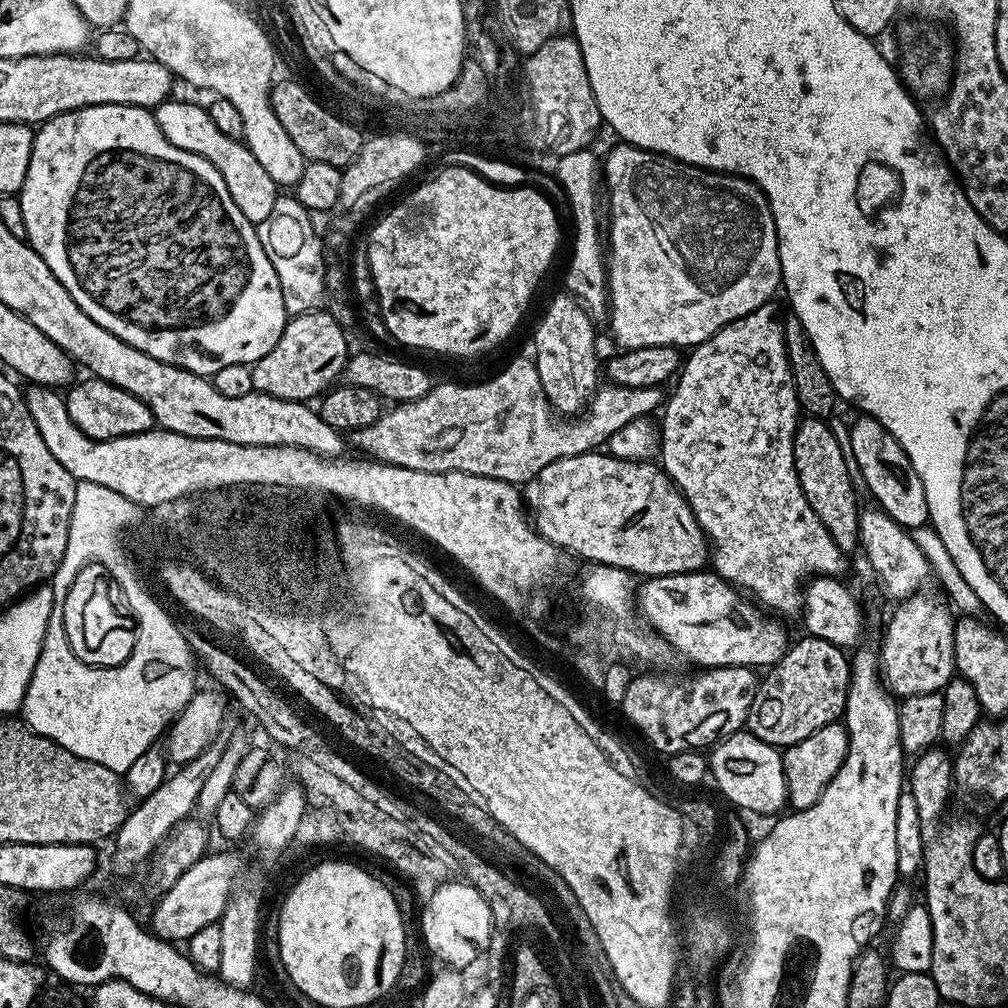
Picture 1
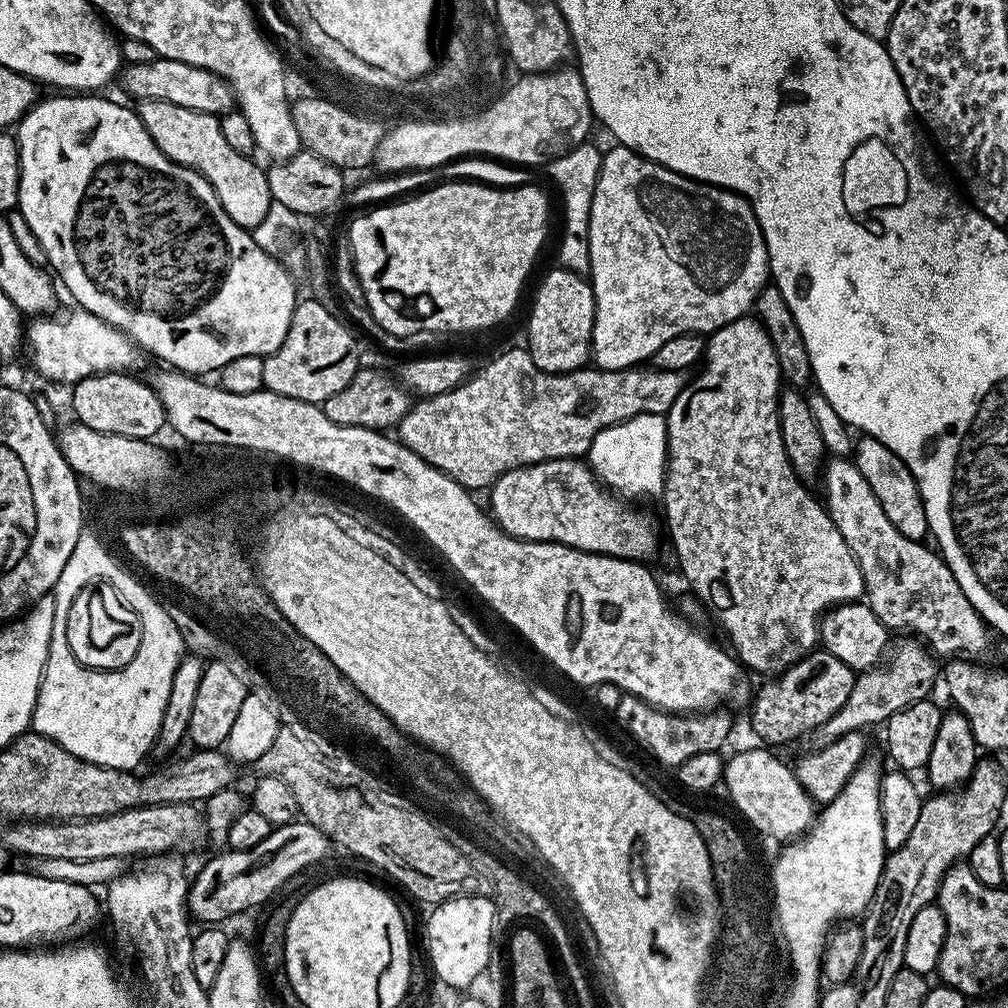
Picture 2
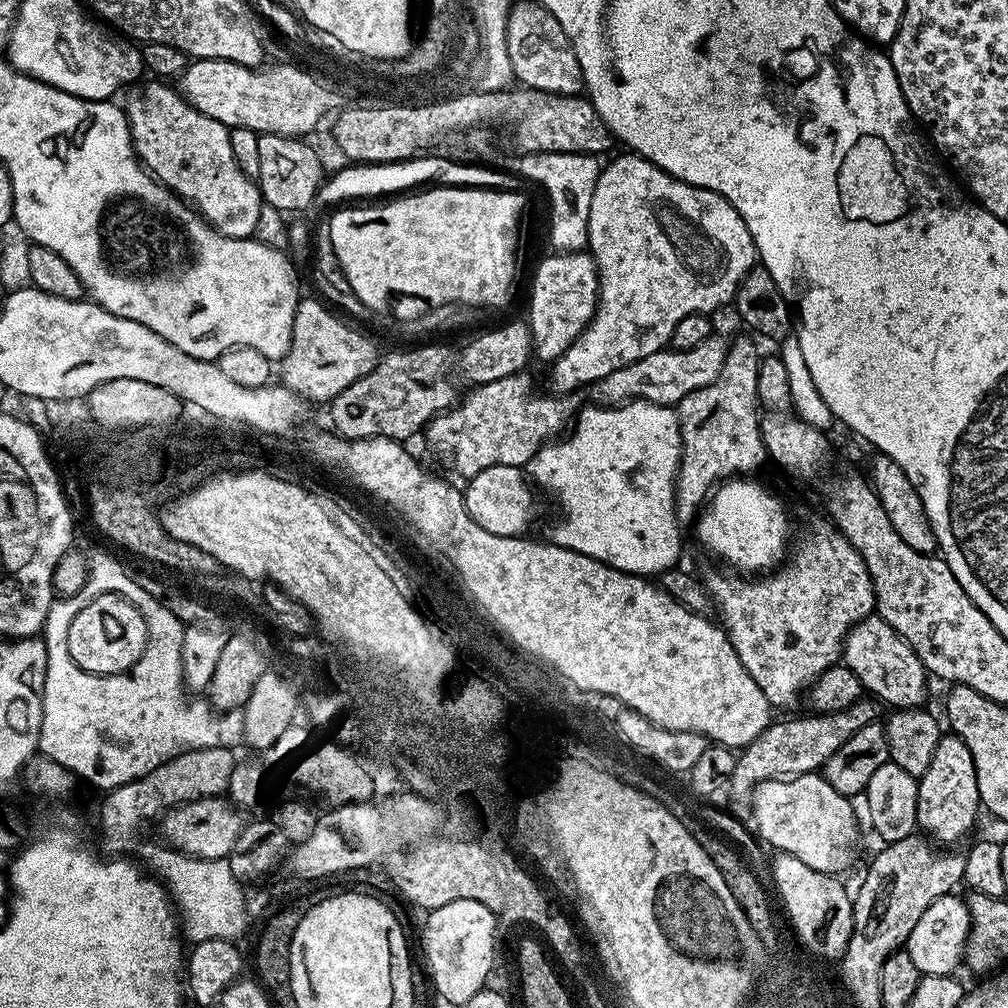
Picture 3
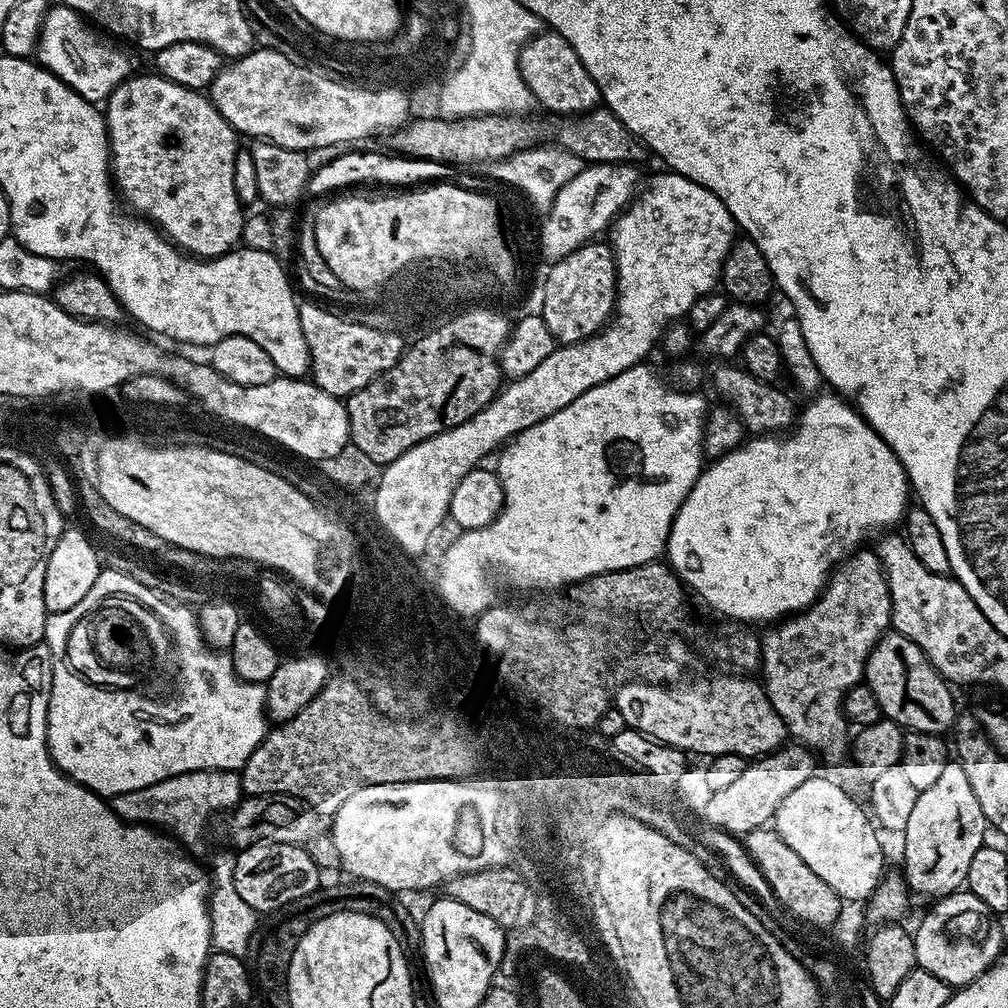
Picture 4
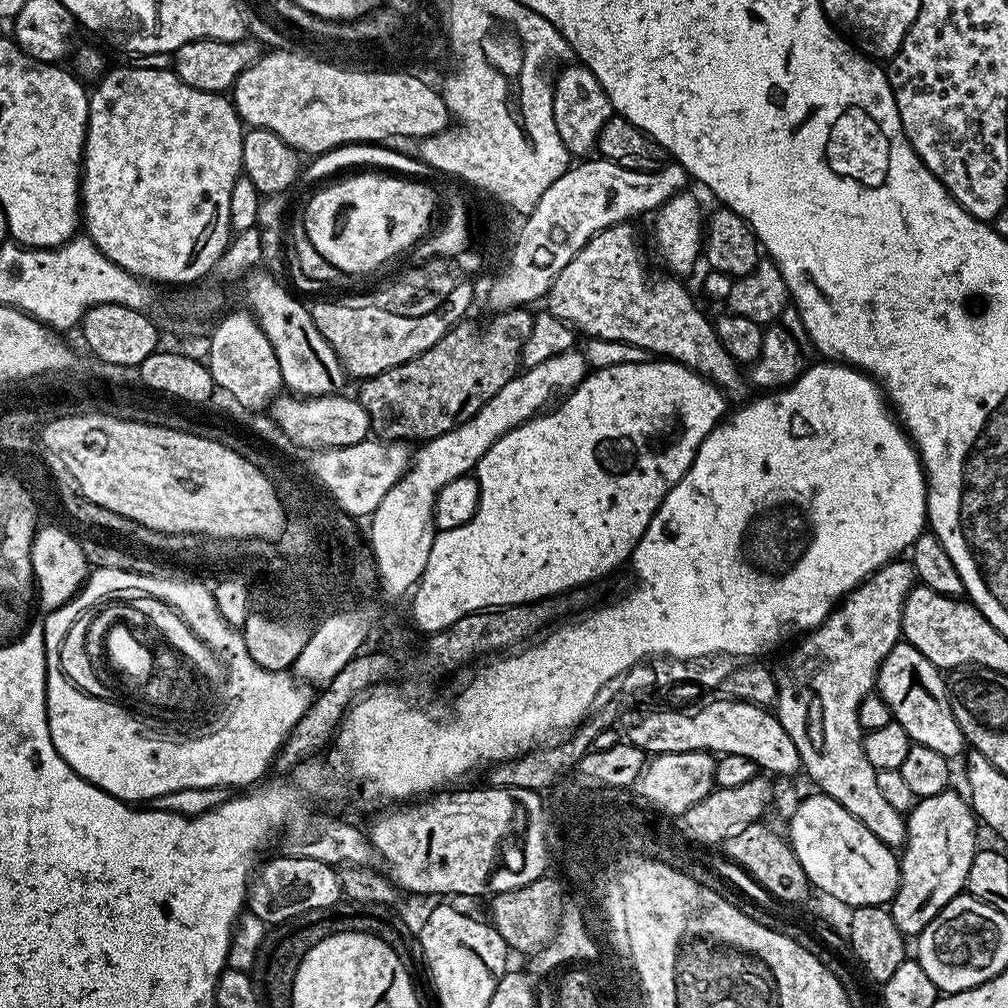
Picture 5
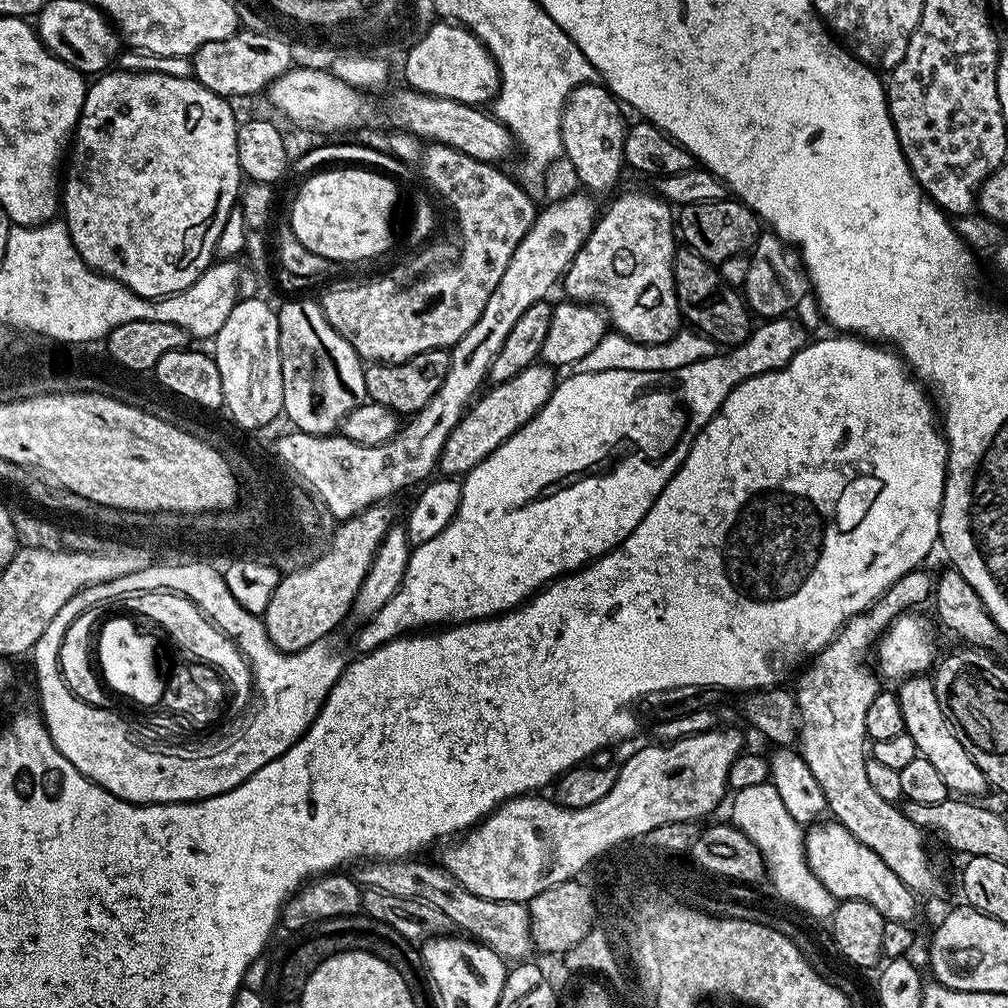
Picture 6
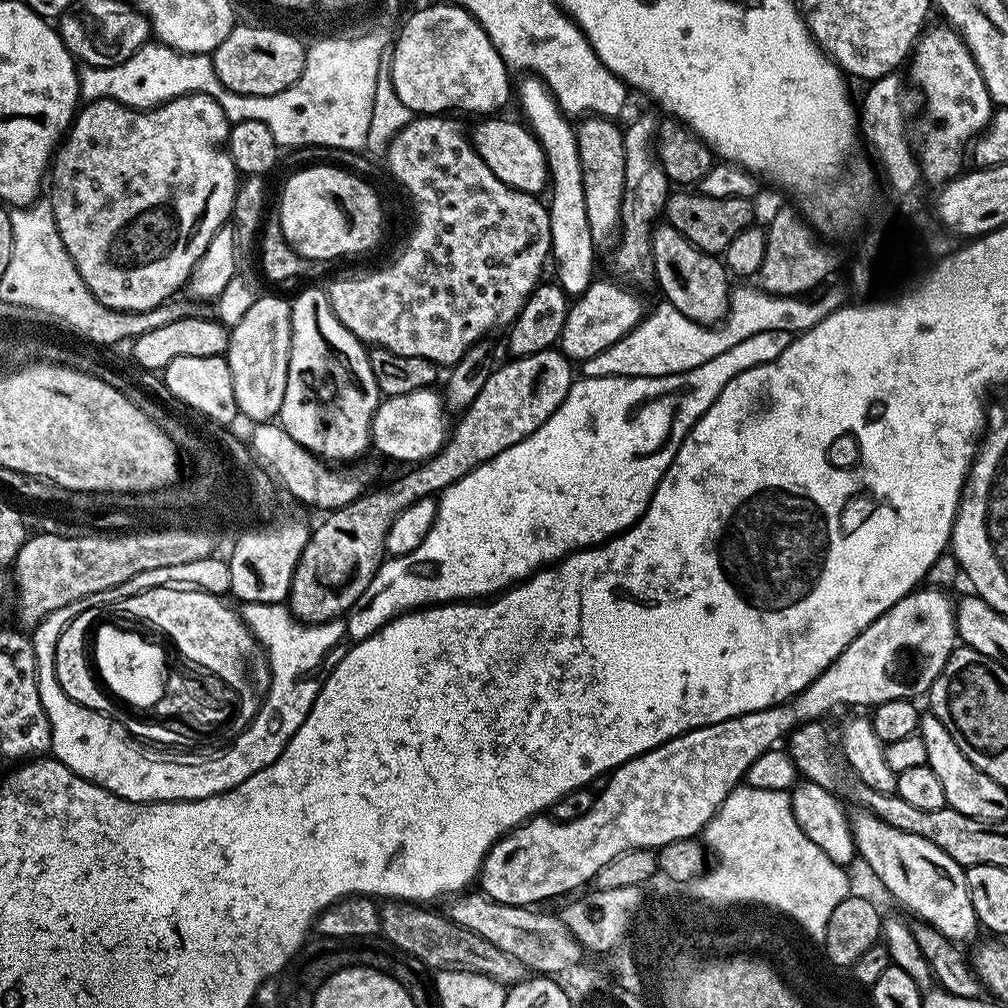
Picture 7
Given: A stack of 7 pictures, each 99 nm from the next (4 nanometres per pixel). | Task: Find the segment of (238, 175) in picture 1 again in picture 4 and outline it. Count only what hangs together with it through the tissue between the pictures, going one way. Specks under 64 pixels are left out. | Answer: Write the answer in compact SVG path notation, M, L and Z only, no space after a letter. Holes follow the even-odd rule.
M133 74L106 101L102 115L108 126L110 171L123 203L149 219L177 248L197 257L224 256L241 243L245 209L234 190L234 158L238 133L203 91L178 86L159 74Z

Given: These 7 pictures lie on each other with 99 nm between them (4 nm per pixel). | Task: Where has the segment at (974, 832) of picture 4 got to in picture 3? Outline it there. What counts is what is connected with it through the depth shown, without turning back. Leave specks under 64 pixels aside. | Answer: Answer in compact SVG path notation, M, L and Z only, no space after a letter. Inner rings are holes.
M955 734L941 735L938 746L934 746L934 758L930 758L930 766L926 766L926 774L918 777L917 825L925 828L923 831L933 841L952 846L955 840L962 839L975 826L976 815L981 815L981 812L978 778L970 749Z

